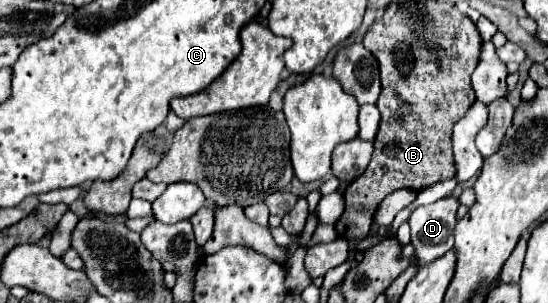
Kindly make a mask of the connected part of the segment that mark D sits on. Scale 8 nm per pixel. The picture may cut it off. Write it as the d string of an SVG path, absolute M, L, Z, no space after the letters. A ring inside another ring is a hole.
M446 196L434 204L418 206L410 214L410 244L416 250L420 266L444 256L454 246L458 206L456 196Z

